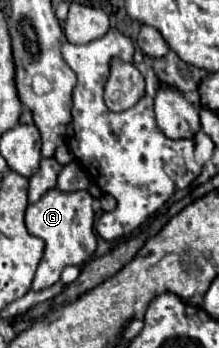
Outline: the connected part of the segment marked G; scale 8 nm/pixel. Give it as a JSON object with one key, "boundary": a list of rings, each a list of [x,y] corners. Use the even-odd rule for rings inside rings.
{"boundary":[[[58,188],[48,190],[38,202],[26,208],[26,228],[30,234],[46,242],[44,256],[38,264],[32,290],[42,290],[60,280],[60,272],[66,266],[84,266],[96,252],[96,234],[94,234],[94,198],[86,190],[62,192]],[[82,244],[86,248],[82,248]]]}

